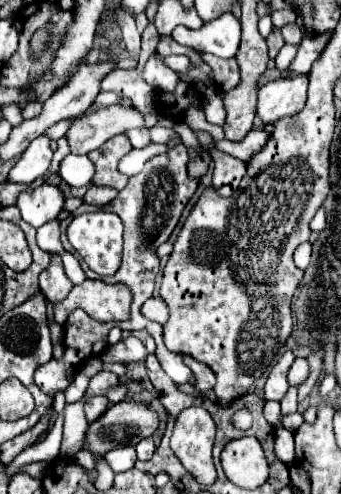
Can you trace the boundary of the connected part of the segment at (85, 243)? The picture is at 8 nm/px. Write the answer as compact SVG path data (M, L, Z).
M98 210L94 214L80 214L68 226L68 240L74 250L84 258L90 270L100 276L112 276L122 260L122 220L112 212Z

